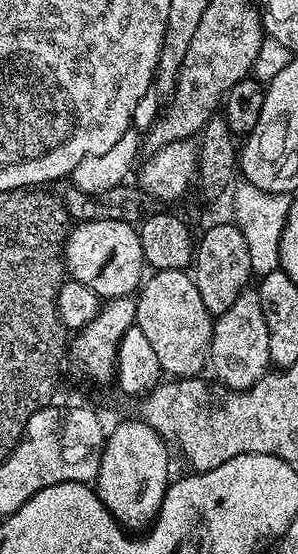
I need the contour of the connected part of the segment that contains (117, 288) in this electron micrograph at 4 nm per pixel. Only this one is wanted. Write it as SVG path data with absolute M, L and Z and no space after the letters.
M123 220L77 222L68 232L63 256L67 274L71 278L77 279L82 285L94 289L94 293L104 301L135 296L146 275L146 264L142 253L139 230L133 224Z

